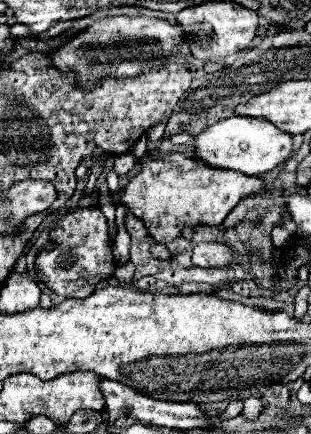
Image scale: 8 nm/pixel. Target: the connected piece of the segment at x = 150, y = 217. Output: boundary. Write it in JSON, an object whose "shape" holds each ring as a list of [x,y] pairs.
{"shape":[[[172,153],[158,155],[156,159],[142,157],[142,171],[124,185],[118,197],[112,197],[112,203],[126,207],[134,217],[144,221],[150,237],[166,245],[180,237],[186,227],[222,225],[238,201],[260,193],[260,187],[262,179],[258,177],[248,177],[238,171],[214,169],[188,155]]]}

